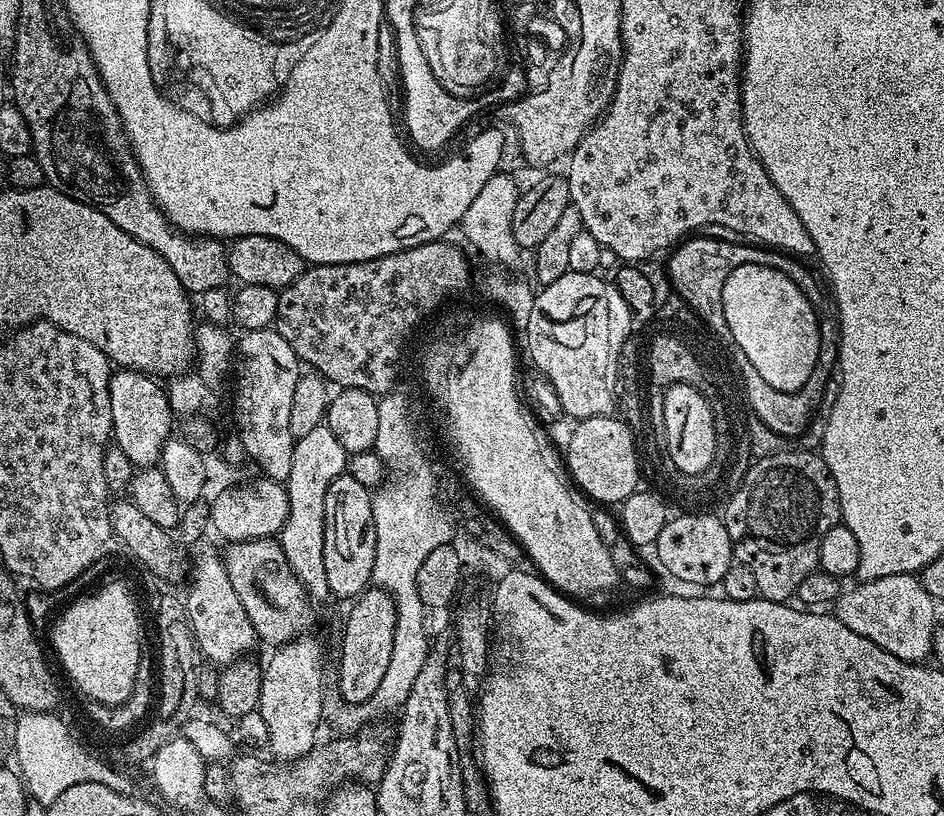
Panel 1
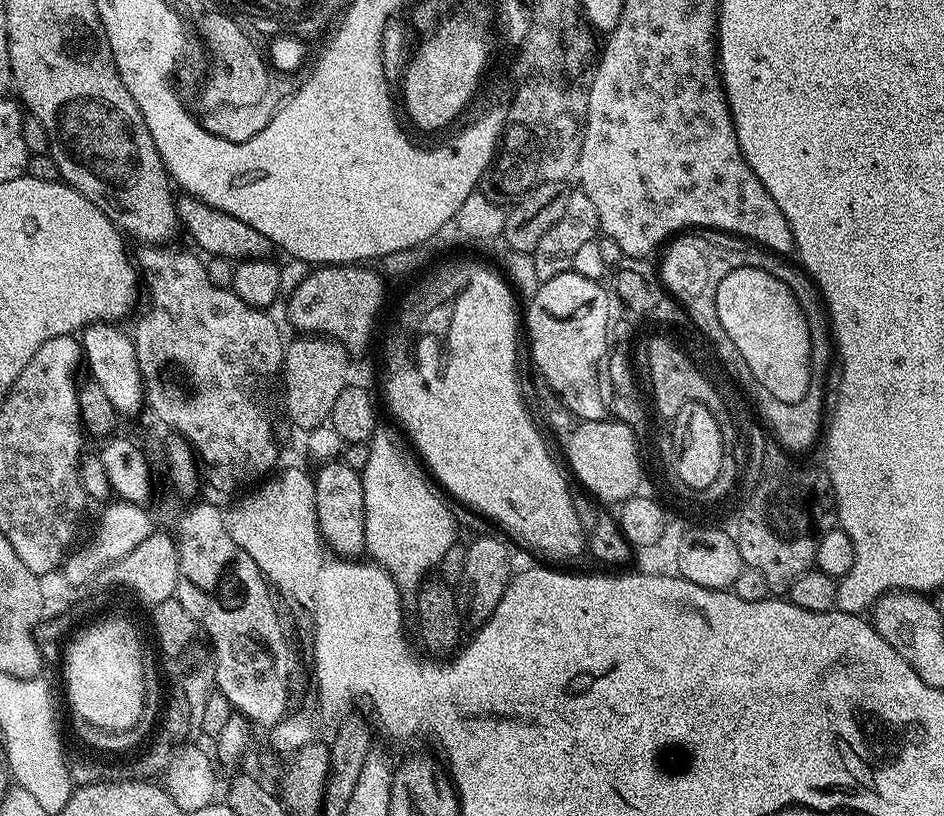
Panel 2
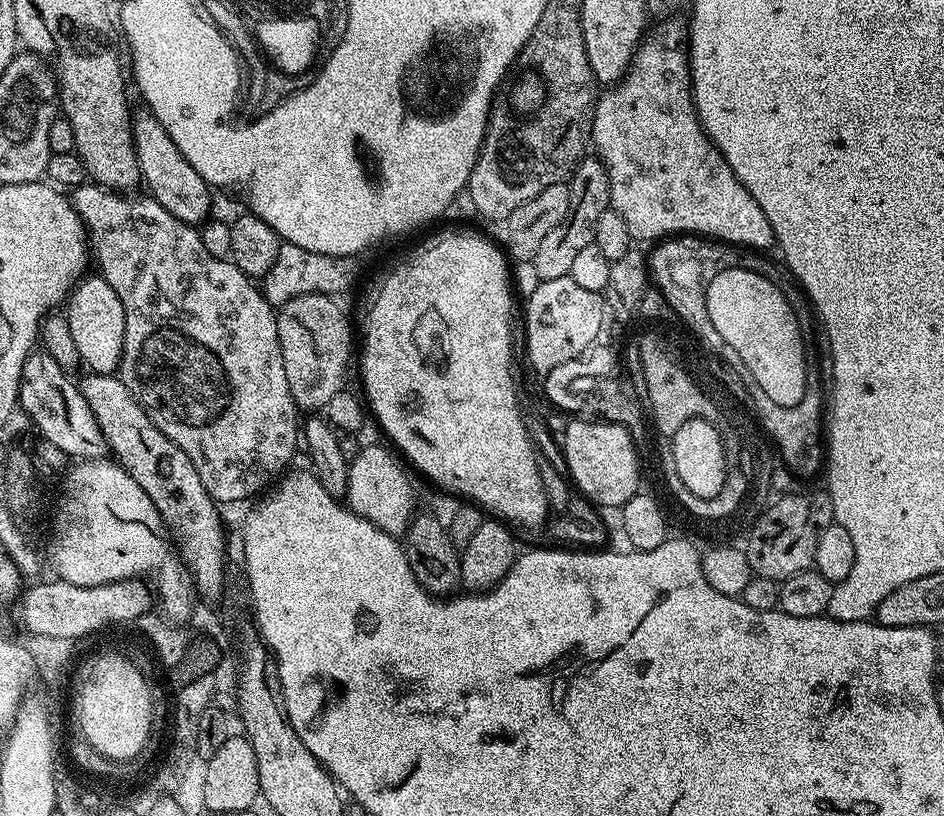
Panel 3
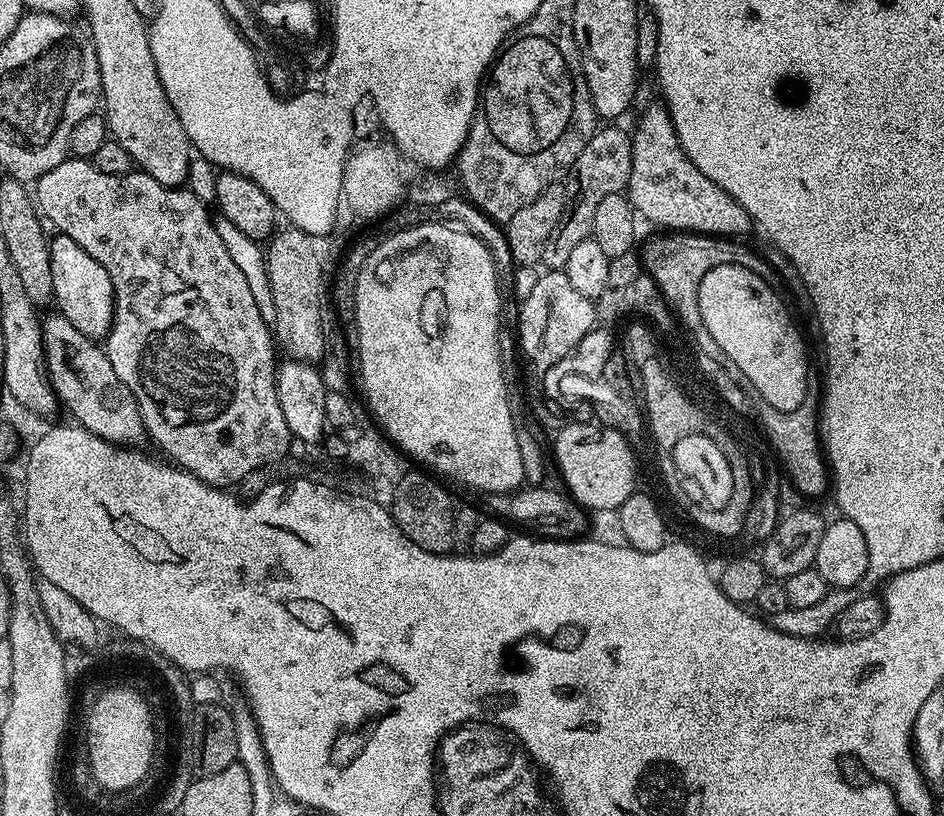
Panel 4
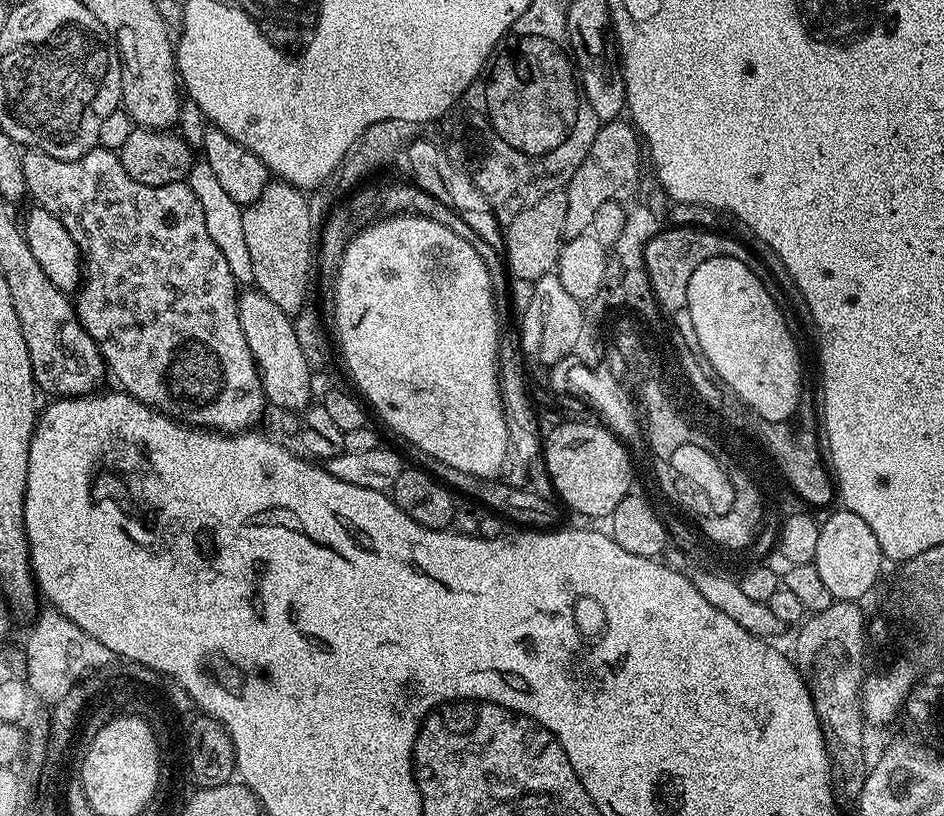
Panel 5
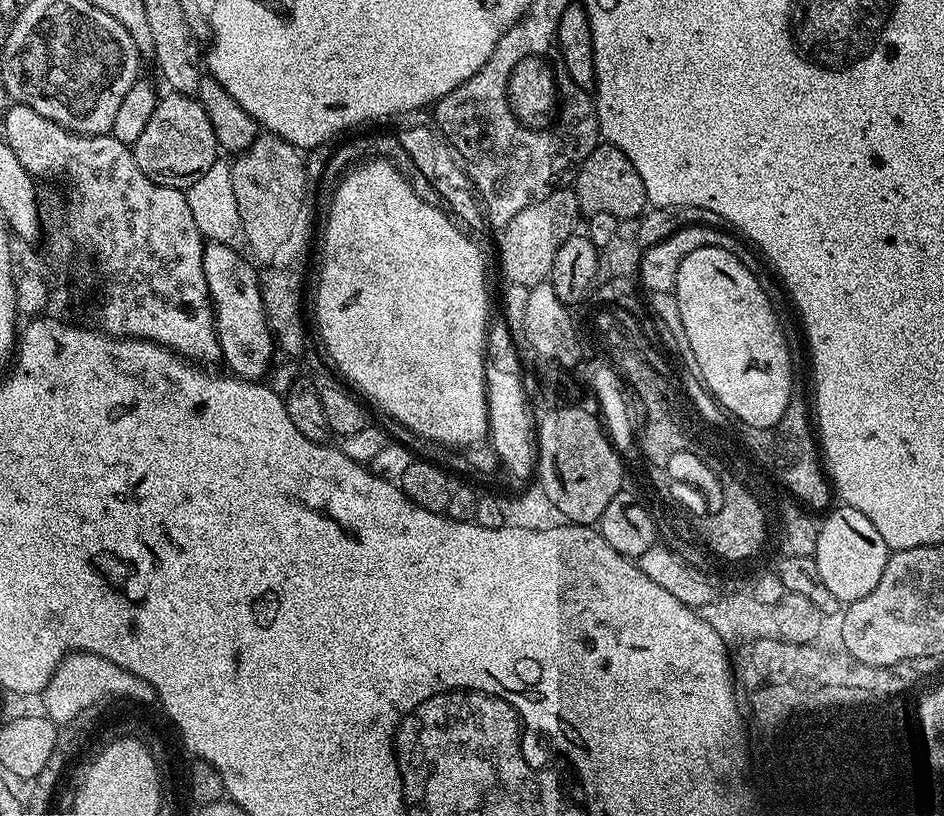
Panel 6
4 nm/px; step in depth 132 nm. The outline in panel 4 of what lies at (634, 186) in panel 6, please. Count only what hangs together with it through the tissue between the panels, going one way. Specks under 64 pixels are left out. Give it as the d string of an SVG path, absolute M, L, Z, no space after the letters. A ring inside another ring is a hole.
M600 126L582 146L582 154L574 158L574 166L563 181L564 209L562 218L558 218L558 226L546 238L546 250L542 250L540 264L548 270L562 270L570 258L570 254L583 240L589 239L594 226L594 213L606 194L624 192L630 178L632 165L632 137L627 131L616 128L620 126Z

